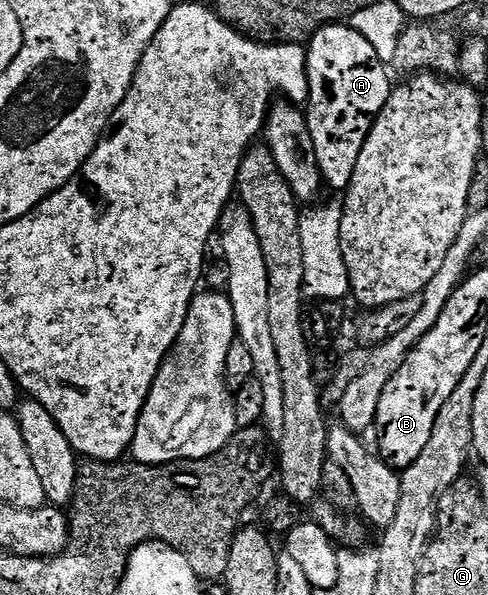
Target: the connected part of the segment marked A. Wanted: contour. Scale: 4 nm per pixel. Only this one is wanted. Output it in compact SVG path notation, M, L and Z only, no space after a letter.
M351 24L323 25L313 33L306 45L308 55L308 100L306 116L310 135L314 135L314 151L318 155L318 167L323 184L332 189L347 190L352 182L358 155L368 138L368 132L376 122L376 116L384 110L394 88L388 78L389 66L378 55L378 51Z

